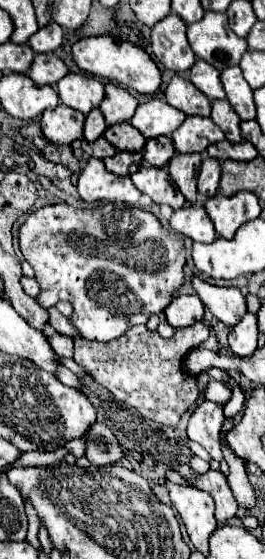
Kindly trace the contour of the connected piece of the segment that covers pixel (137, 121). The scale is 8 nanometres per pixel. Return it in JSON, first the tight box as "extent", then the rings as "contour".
{"extent":[131,99,185,139],"contour":[[[149,99],[147,103],[141,103],[131,119],[131,125],[137,127],[145,139],[171,135],[185,119],[185,113],[171,107],[167,101],[161,99]]]}

